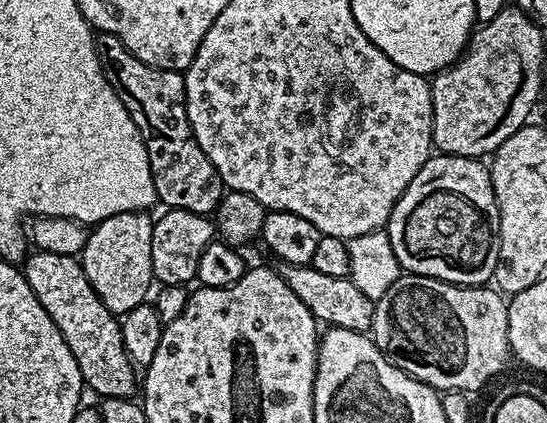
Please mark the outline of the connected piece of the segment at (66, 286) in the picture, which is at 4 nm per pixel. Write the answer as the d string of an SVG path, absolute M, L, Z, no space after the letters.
M33 251L23 262L23 272L31 291L35 291L35 299L43 303L43 311L51 315L63 339L67 339L67 347L71 347L71 355L75 355L75 363L79 363L82 382L88 388L90 385L101 399L132 398L133 392L139 389L139 373L125 354L121 321L118 314L103 307L99 295L95 295L91 283L87 283L80 260L71 255Z

